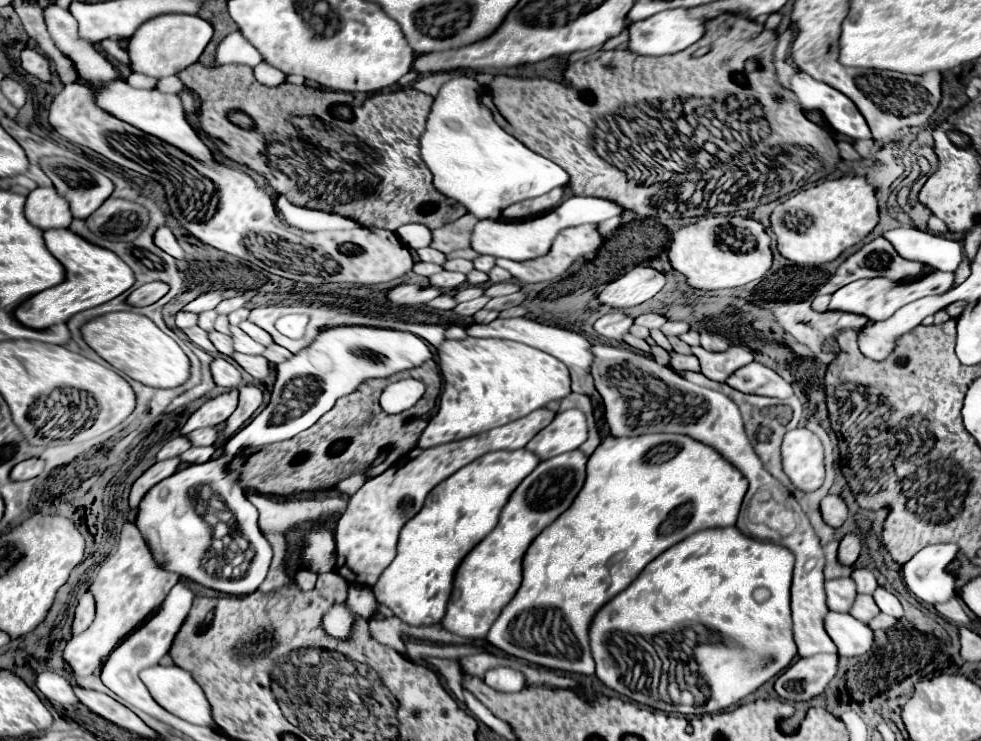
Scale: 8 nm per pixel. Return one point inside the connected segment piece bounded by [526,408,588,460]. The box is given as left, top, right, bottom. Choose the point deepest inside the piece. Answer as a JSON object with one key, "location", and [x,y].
{"location":[568,431]}

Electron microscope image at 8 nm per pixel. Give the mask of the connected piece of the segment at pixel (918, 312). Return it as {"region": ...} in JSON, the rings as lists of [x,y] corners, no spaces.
{"region":[[[924,298],[896,310],[888,320],[874,322],[860,332],[860,352],[872,360],[886,360],[902,334],[908,334],[922,322]]]}

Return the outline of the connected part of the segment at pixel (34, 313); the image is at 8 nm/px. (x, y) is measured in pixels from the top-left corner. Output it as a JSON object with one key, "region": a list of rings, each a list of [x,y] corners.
{"region":[[[70,228],[46,230],[44,240],[46,240],[48,250],[66,268],[66,280],[54,288],[48,288],[40,294],[28,298],[14,310],[16,320],[28,328],[46,330],[54,324],[68,322],[74,314],[94,308],[94,306],[100,306],[104,302],[110,302],[112,298],[120,296],[134,284],[134,272],[130,270],[130,266],[124,264],[124,260],[120,260],[114,252],[110,252],[102,246],[86,242],[82,236],[72,232]]]}

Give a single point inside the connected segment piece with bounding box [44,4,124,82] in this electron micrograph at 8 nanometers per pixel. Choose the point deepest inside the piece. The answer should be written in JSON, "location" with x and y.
{"location":[89,61]}

